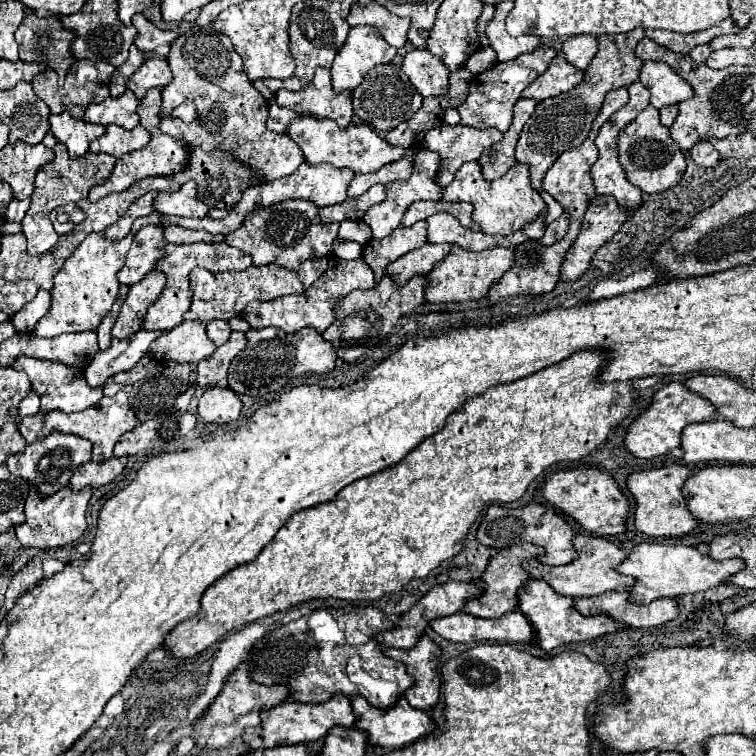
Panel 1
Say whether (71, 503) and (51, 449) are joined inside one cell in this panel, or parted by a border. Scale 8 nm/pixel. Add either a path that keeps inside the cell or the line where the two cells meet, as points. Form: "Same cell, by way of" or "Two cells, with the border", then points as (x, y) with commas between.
Two cells, with the border (35, 493), (40, 495), (40, 497), (47, 497), (52, 496), (63, 488), (70, 487)

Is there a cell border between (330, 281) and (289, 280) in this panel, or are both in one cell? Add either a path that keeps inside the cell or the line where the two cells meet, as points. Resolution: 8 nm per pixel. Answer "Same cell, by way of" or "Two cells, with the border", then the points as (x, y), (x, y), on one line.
Two cells, with the border (256, 301), (276, 300), (286, 295), (303, 294), (305, 290), (308, 290), (313, 285), (315, 280), (318, 280), (326, 272), (328, 257)

